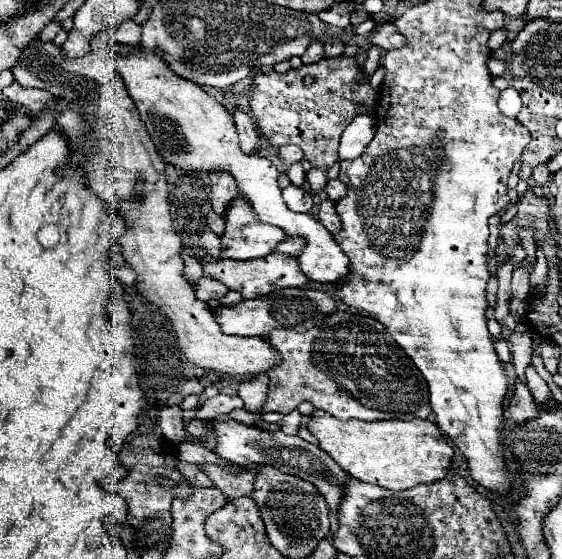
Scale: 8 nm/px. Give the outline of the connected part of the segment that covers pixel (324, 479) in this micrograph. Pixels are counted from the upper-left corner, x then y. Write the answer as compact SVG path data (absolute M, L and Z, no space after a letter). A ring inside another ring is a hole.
M218 417L214 421L206 421L206 423L196 423L190 421L186 425L186 431L196 437L202 439L202 433L206 429L214 429L214 433L218 435L218 445L216 445L216 455L230 459L234 463L240 465L278 465L278 469L282 473L290 473L296 475L308 483L312 483L318 493L324 497L324 501L328 503L328 509L338 517L340 513L340 505L344 499L344 491L346 491L346 483L350 481L350 473L346 473L332 457L328 457L326 451L322 451L318 445L312 445L300 437L290 437L282 431L270 433L264 429L256 429L256 427L248 427L248 425L240 425L236 421L232 421L230 417Z

